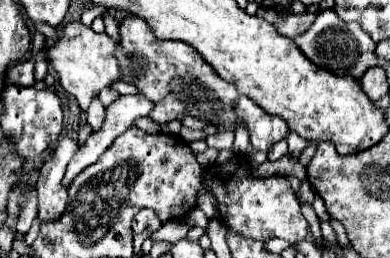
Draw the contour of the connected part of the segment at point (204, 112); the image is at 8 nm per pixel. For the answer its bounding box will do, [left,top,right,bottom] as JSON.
[118,17,288,151]

